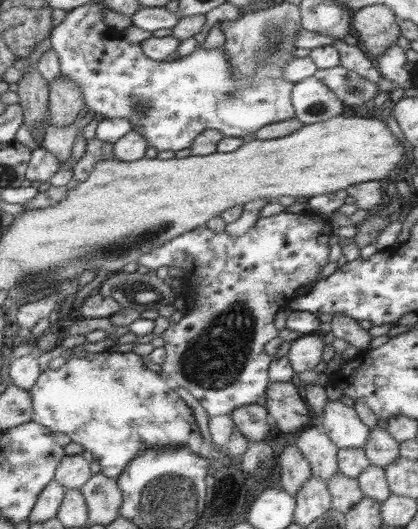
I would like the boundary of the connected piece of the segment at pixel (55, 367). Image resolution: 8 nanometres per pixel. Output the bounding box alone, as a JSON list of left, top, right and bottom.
[28,346,202,479]

